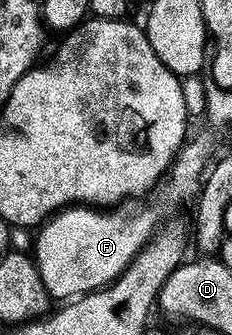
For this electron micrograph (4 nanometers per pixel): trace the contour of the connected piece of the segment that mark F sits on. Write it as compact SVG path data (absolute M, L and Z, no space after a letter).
M127 200L108 209L71 205L46 220L36 232L33 258L47 294L56 300L73 299L114 282L160 226L158 213L141 204Z

